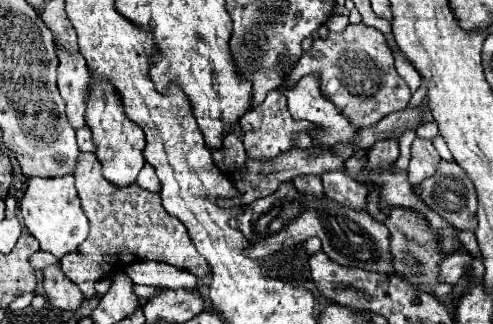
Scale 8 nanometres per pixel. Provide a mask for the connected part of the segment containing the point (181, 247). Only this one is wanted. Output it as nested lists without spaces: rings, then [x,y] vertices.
[[[84,153],[78,159],[74,177],[82,209],[90,221],[90,235],[76,251],[60,259],[64,275],[80,287],[86,299],[90,299],[96,295],[94,283],[98,279],[108,277],[118,269],[126,269],[136,261],[164,261],[178,269],[188,269],[196,275],[198,283],[206,287],[210,283],[210,267],[196,251],[184,225],[166,213],[160,193],[150,193],[136,183],[126,187],[112,185],[100,173],[100,167],[100,163],[90,163],[90,153]]]

